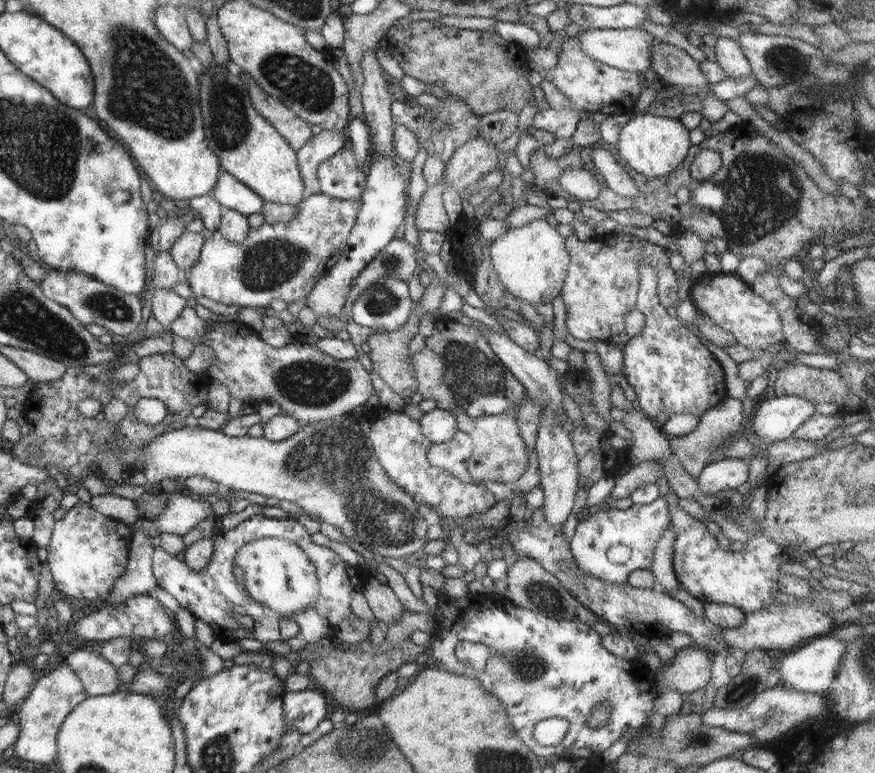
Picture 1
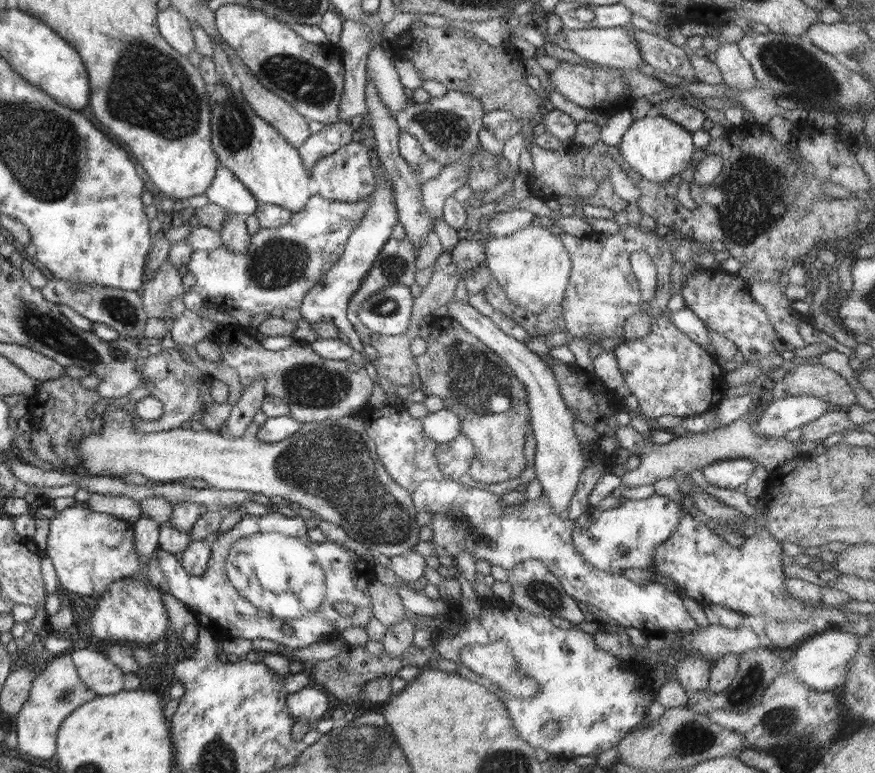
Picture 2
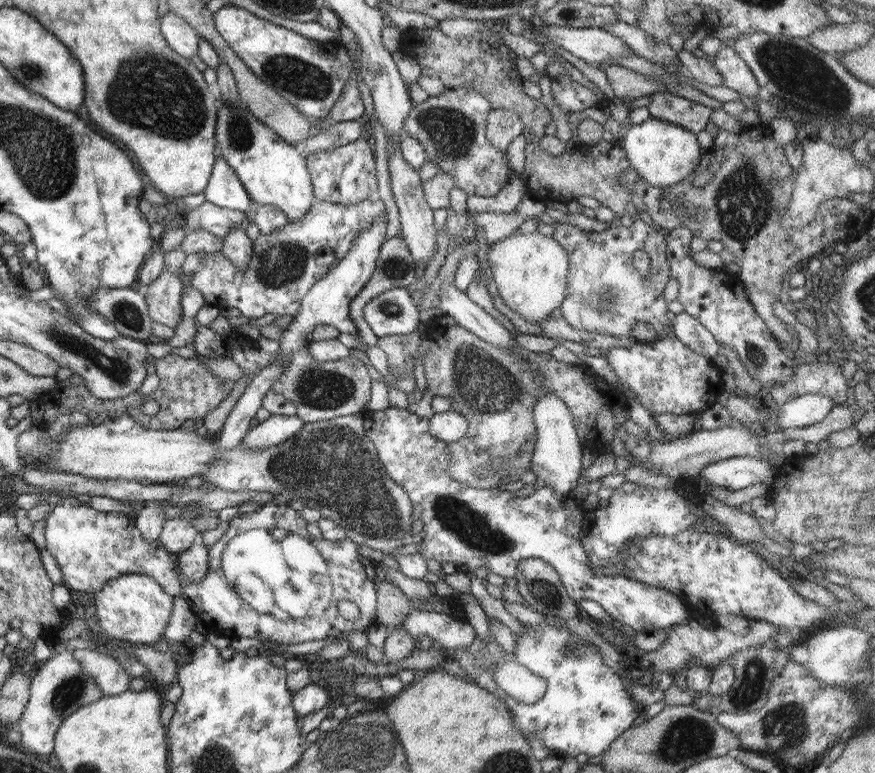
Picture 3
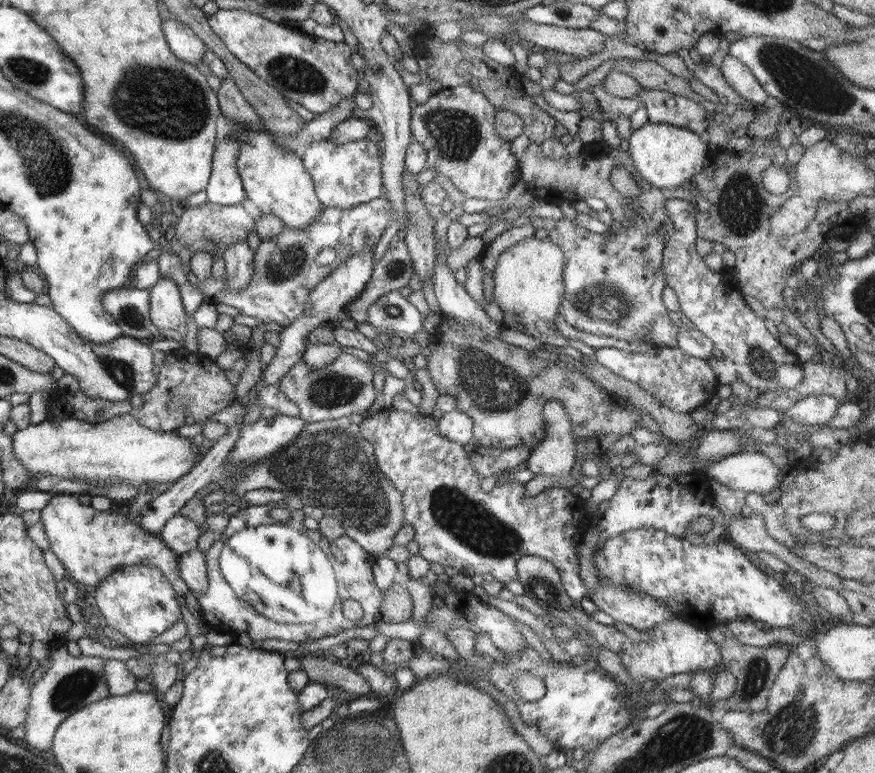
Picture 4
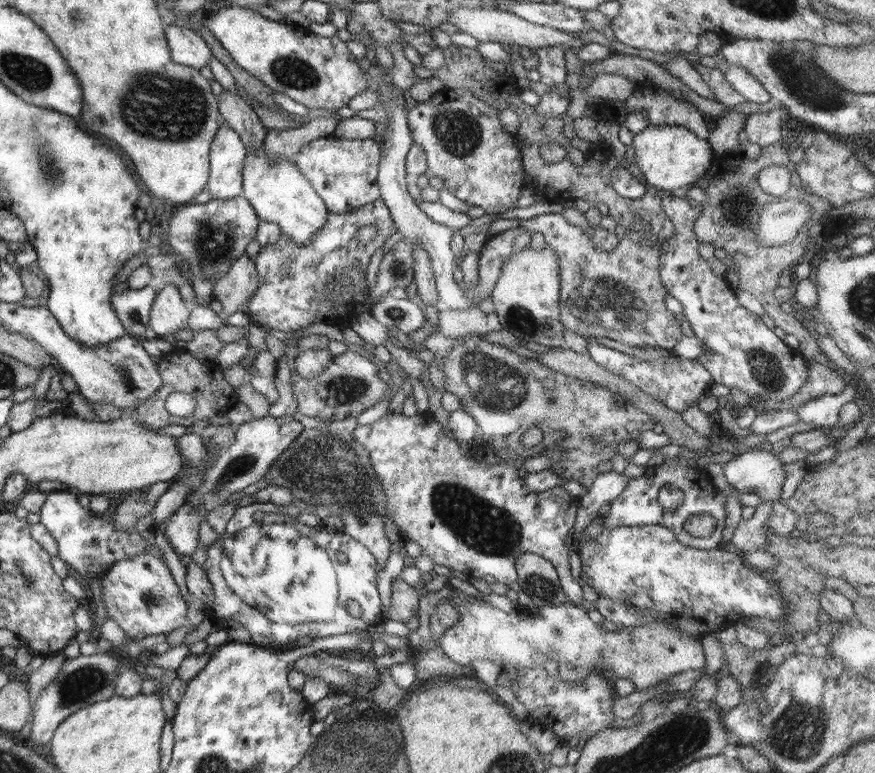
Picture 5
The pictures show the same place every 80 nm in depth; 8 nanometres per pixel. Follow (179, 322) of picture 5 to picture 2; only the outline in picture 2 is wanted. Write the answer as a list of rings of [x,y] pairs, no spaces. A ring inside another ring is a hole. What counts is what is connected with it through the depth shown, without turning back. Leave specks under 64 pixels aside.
[[[166,260],[159,264],[156,273],[149,278],[148,282],[144,283],[144,290],[142,292],[143,308],[149,318],[165,318],[167,314],[167,304],[173,299],[182,296],[188,289],[184,288],[179,270]]]

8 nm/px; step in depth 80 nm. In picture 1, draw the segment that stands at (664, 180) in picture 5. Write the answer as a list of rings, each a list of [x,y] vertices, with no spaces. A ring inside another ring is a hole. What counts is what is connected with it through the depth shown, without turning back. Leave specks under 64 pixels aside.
[[[652,114],[632,115],[622,127],[618,142],[615,144],[619,160],[625,167],[650,179],[665,177],[674,172],[682,162],[685,162],[690,146],[689,130],[679,119]]]

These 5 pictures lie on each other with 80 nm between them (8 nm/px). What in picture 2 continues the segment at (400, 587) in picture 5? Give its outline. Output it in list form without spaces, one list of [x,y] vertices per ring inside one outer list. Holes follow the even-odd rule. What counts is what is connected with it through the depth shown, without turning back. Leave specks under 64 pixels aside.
[[[374,578],[370,585],[373,616],[386,626],[392,626],[407,618],[408,610],[396,587],[384,585]]]

